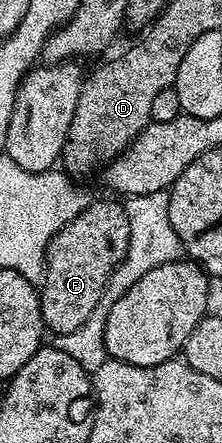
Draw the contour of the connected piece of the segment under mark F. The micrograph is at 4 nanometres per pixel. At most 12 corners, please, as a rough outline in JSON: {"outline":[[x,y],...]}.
{"outline":[[124,204],[54,234],[38,291],[53,337],[78,330],[128,249]]}

